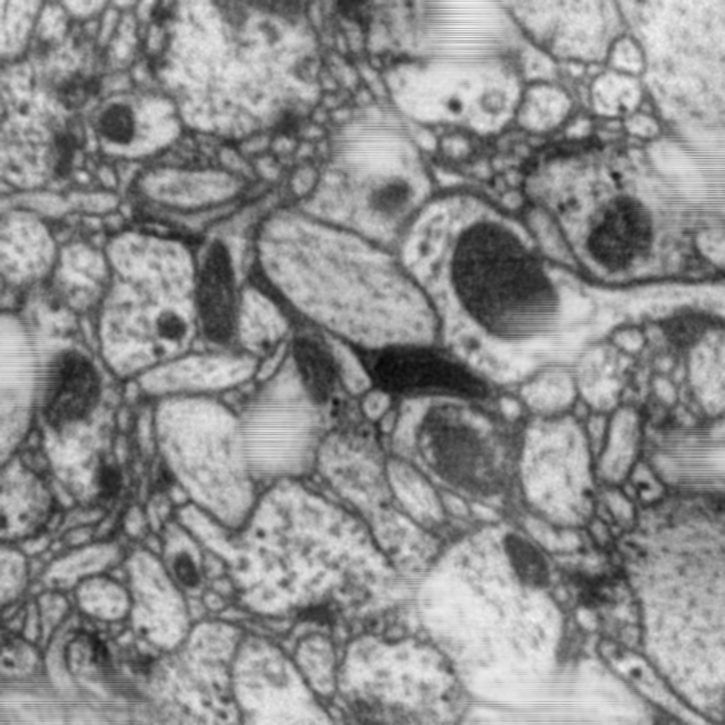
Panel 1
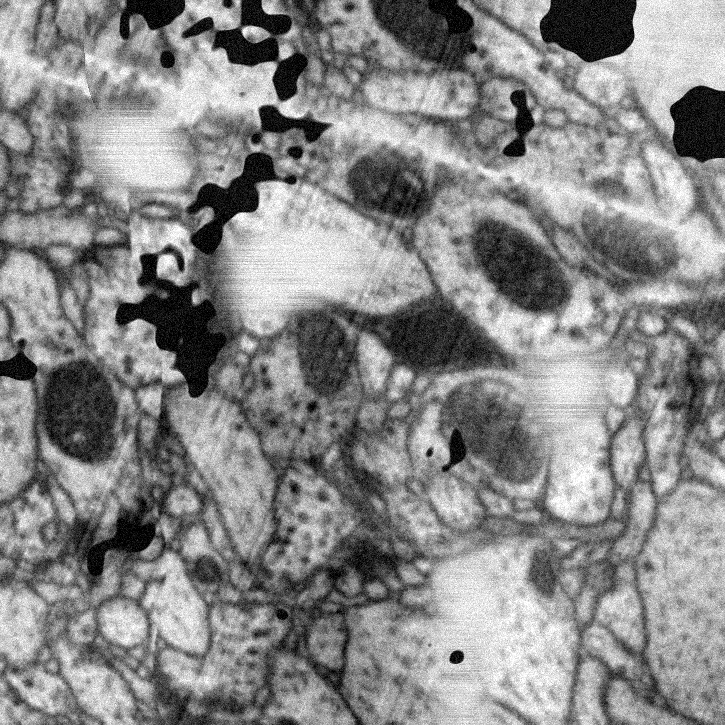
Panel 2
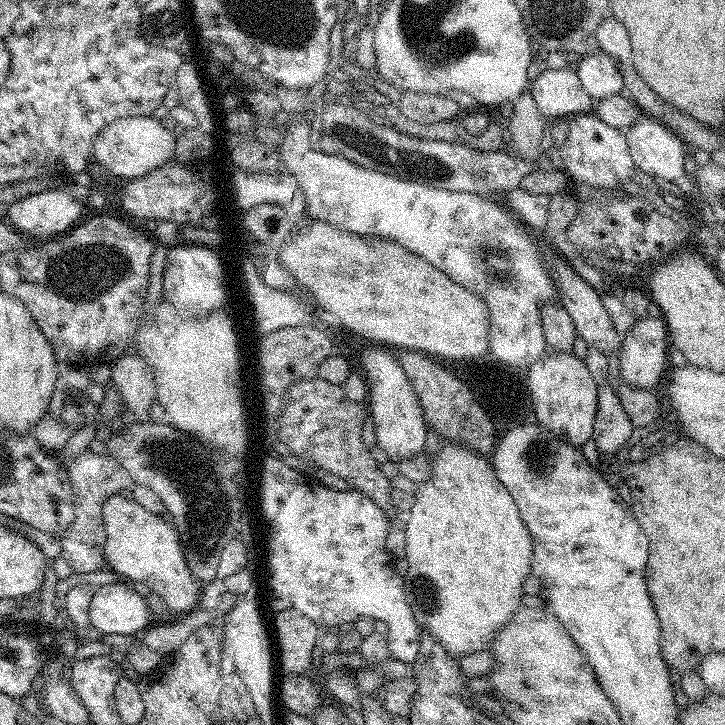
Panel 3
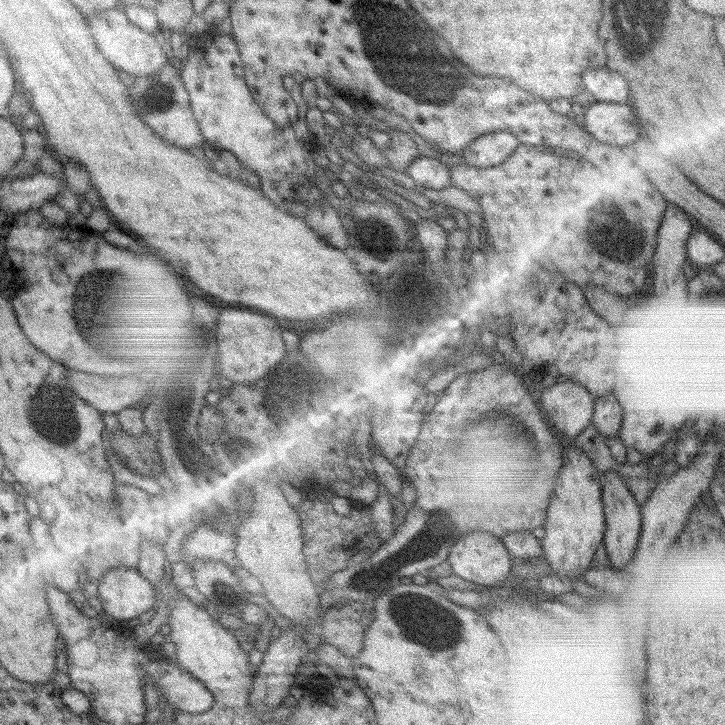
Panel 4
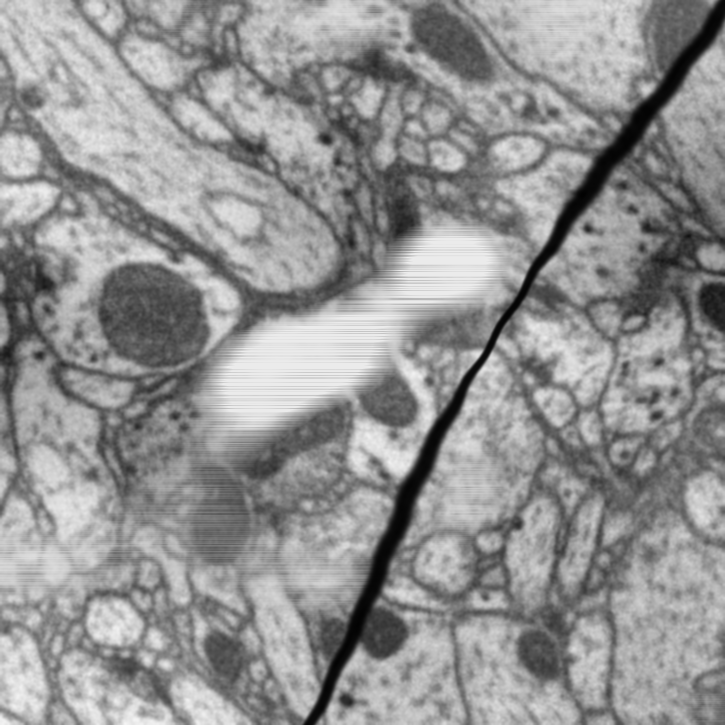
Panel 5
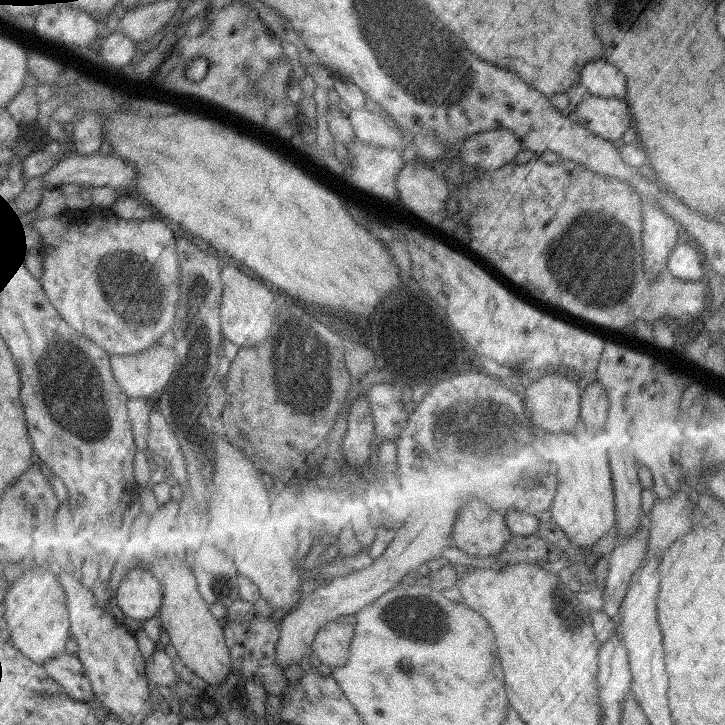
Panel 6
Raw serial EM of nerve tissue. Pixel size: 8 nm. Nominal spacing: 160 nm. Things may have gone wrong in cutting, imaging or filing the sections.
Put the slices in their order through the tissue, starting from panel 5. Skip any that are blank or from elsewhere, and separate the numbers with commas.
5, 4, 6, 2, 1, 3

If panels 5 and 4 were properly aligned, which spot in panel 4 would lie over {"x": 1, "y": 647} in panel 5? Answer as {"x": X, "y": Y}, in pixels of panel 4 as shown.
{"x": 16, "y": 624}

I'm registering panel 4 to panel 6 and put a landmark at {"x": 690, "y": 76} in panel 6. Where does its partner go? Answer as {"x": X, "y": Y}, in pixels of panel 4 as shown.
{"x": 691, "y": 78}

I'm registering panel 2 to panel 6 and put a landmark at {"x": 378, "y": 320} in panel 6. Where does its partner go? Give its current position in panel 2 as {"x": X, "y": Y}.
{"x": 393, "y": 307}

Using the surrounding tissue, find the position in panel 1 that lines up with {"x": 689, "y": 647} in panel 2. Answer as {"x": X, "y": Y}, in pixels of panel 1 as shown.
{"x": 689, "y": 650}

